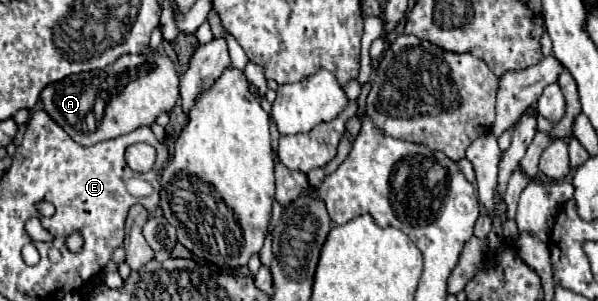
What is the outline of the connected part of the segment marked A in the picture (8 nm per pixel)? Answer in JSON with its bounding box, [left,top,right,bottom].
[40,54,180,146]

